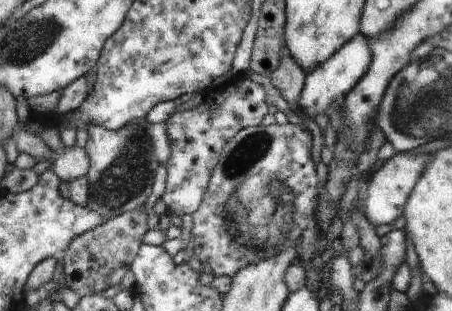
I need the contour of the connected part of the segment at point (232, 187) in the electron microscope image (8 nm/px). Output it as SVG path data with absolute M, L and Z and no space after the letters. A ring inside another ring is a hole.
M293 119L285 124L247 127L229 141L213 174L203 206L193 214L193 253L204 265L210 265L215 275L234 278L247 265L271 259L283 249L297 245L303 231L313 221L313 209L317 207L315 199L319 199L320 195L321 183L311 159L311 143L311 132Z

